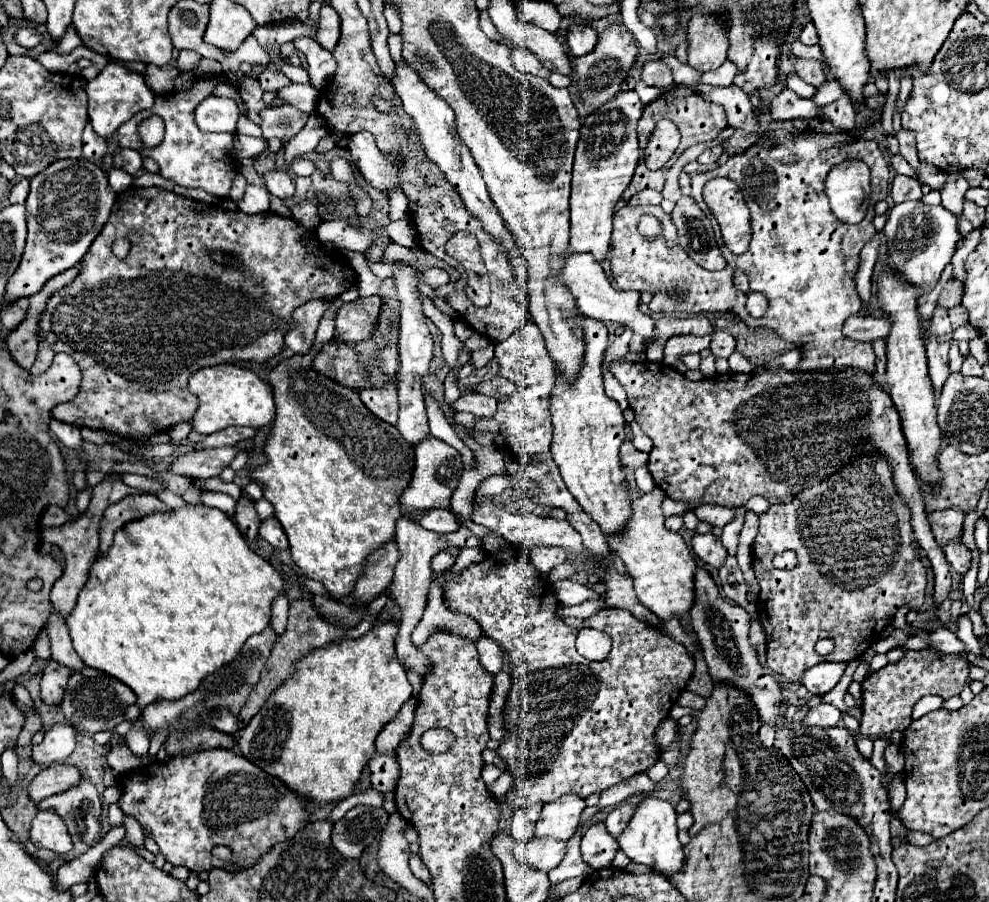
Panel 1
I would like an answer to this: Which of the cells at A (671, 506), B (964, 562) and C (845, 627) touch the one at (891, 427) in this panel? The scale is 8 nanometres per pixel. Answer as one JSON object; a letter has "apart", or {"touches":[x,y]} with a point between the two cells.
{"A":{"touches":[680,500]},"B":{"touches":[945,558]},"C":{"touches":[896,488]}}

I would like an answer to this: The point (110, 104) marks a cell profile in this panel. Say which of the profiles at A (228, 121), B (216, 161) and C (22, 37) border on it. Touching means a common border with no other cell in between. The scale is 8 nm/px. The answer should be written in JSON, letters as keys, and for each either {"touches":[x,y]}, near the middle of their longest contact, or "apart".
{"A":"apart","B":{"touches":[141,111]},"C":"apart"}

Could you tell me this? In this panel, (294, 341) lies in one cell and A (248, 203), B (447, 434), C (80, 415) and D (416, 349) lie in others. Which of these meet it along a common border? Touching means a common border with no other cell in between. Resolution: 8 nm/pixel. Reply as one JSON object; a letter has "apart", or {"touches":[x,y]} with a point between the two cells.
{"A":"apart","B":"apart","C":{"touches":[300,306]},"D":"apart"}

